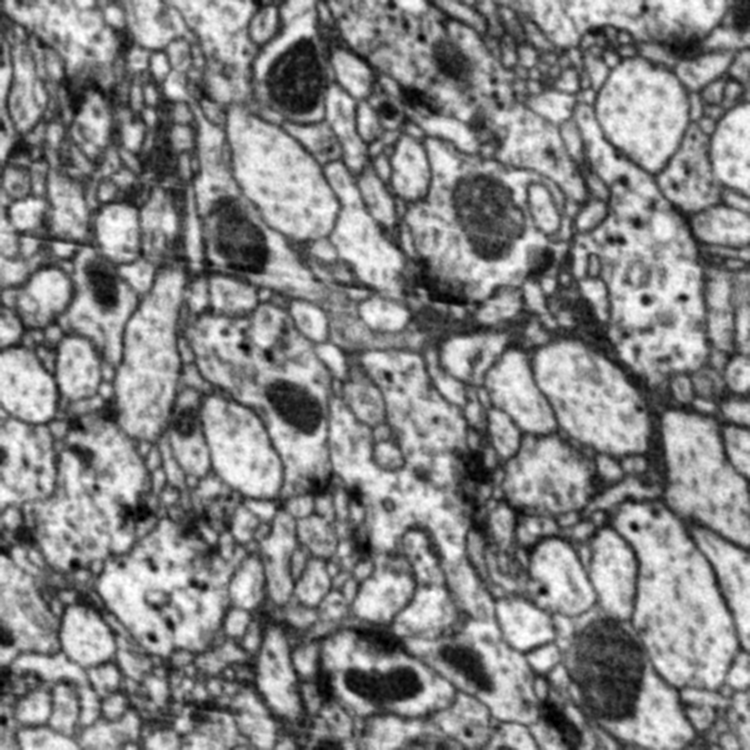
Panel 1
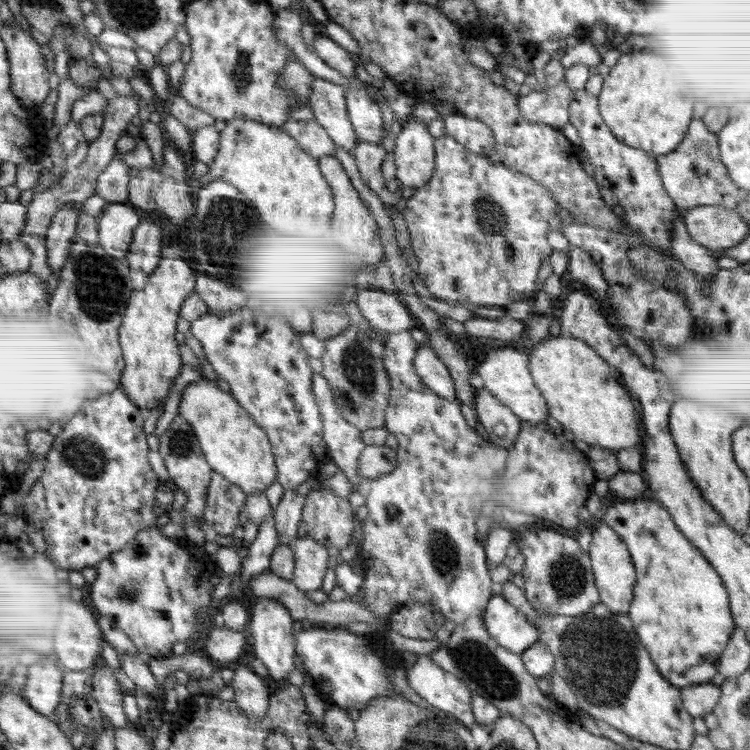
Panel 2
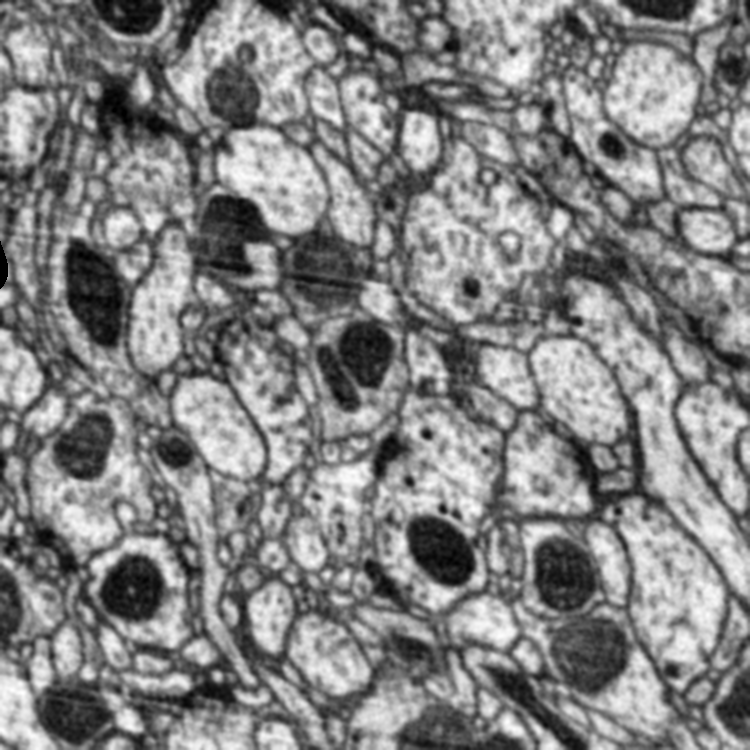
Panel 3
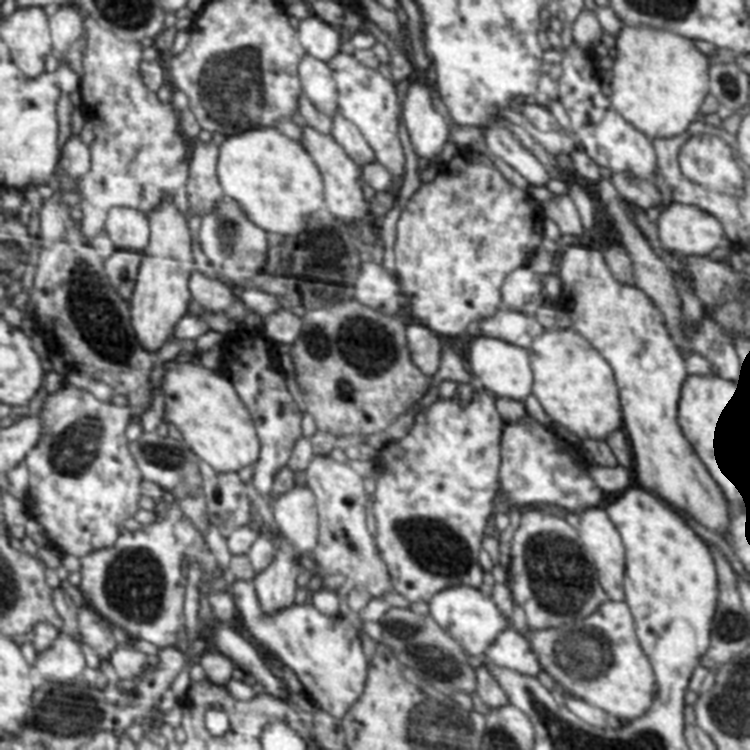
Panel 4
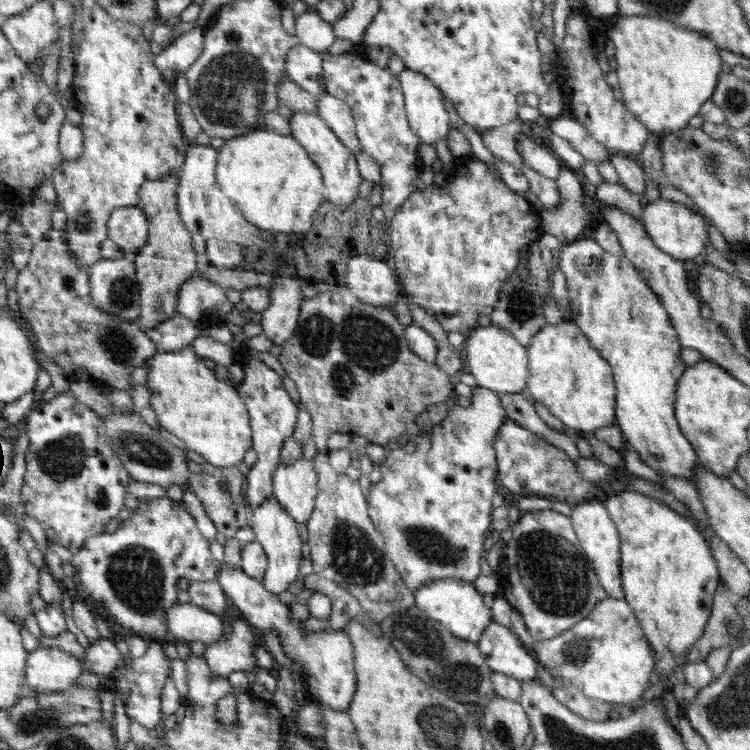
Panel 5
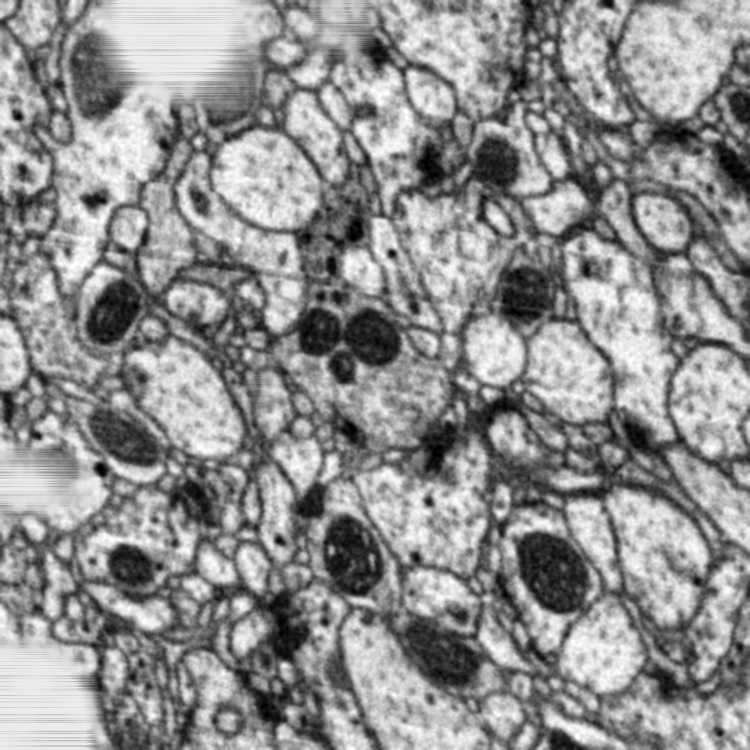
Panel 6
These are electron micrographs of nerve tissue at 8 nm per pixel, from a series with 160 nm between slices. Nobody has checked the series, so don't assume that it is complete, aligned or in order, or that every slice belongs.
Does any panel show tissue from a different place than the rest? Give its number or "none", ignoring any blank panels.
none

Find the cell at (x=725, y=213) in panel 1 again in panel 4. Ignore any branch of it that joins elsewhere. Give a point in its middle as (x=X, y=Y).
(x=684, y=229)

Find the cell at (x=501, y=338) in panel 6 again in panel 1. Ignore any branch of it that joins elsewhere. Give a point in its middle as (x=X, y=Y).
(x=510, y=383)

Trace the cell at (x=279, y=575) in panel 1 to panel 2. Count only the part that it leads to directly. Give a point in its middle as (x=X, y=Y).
(x=289, y=513)

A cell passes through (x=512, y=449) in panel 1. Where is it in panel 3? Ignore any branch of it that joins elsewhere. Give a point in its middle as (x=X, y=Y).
(x=490, y=408)

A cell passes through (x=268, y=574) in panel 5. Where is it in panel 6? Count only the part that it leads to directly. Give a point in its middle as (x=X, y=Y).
(x=277, y=531)

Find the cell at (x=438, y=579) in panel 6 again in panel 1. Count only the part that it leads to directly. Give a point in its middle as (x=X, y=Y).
(x=524, y=626)

